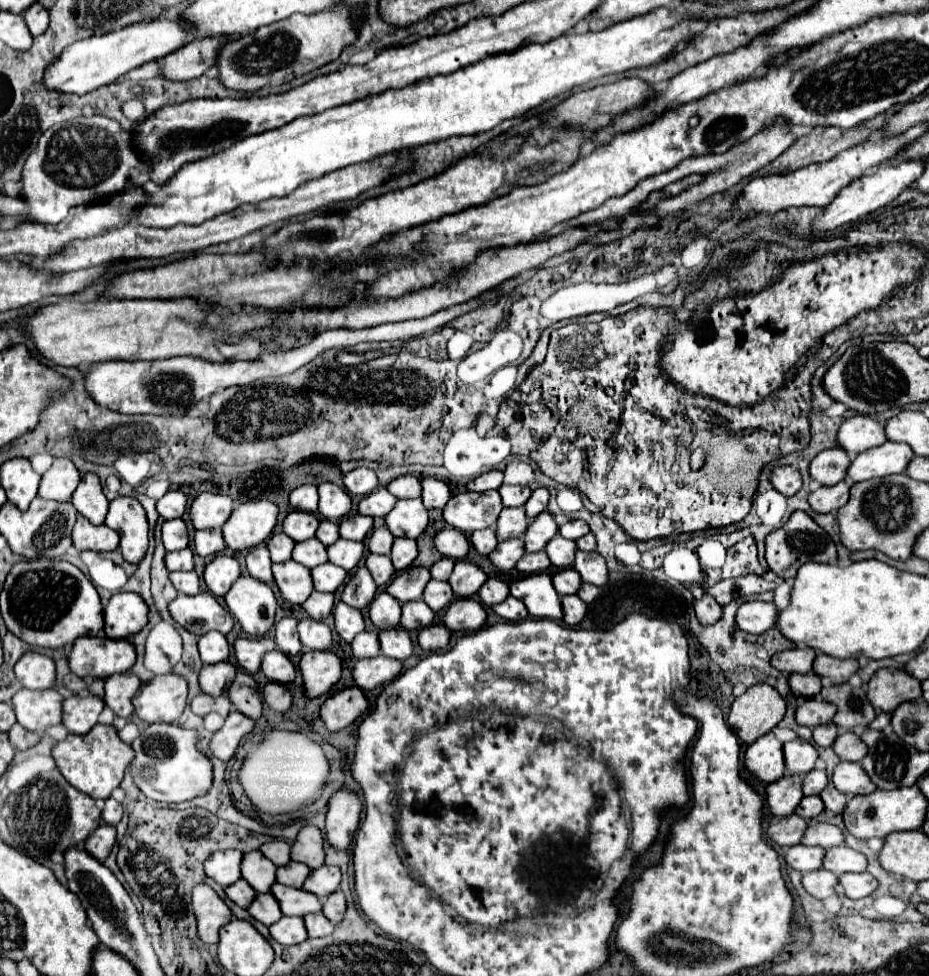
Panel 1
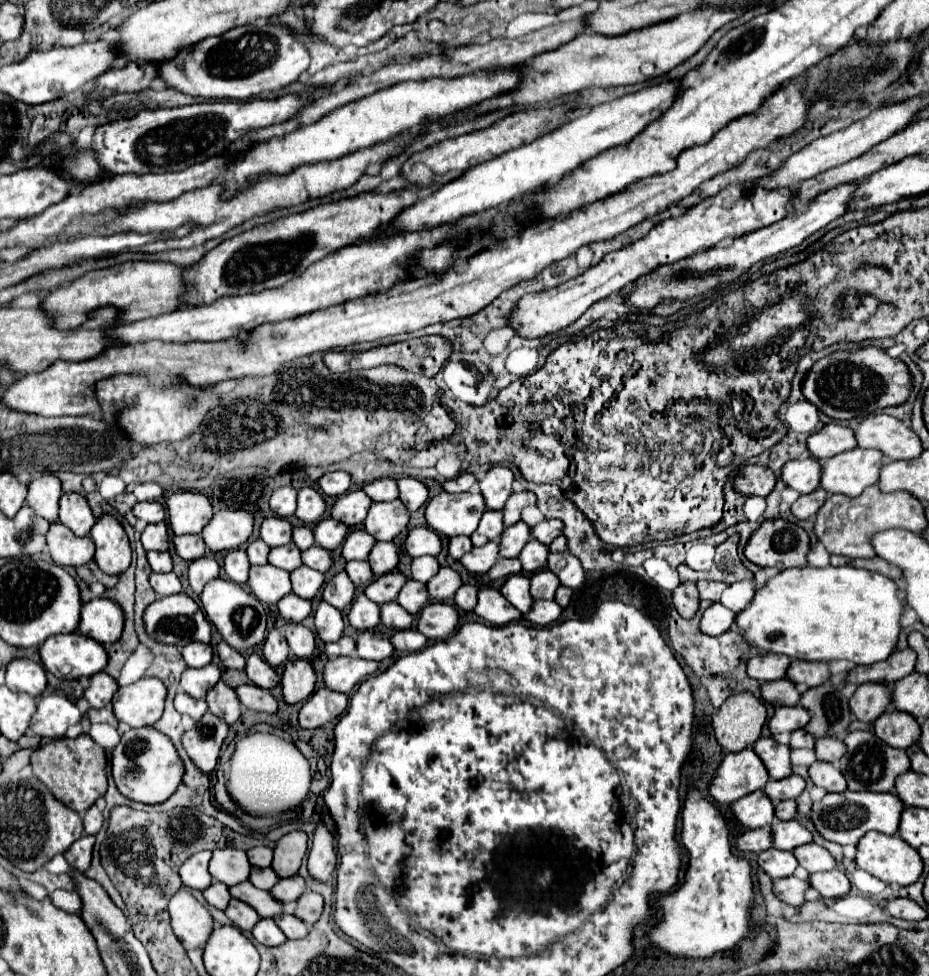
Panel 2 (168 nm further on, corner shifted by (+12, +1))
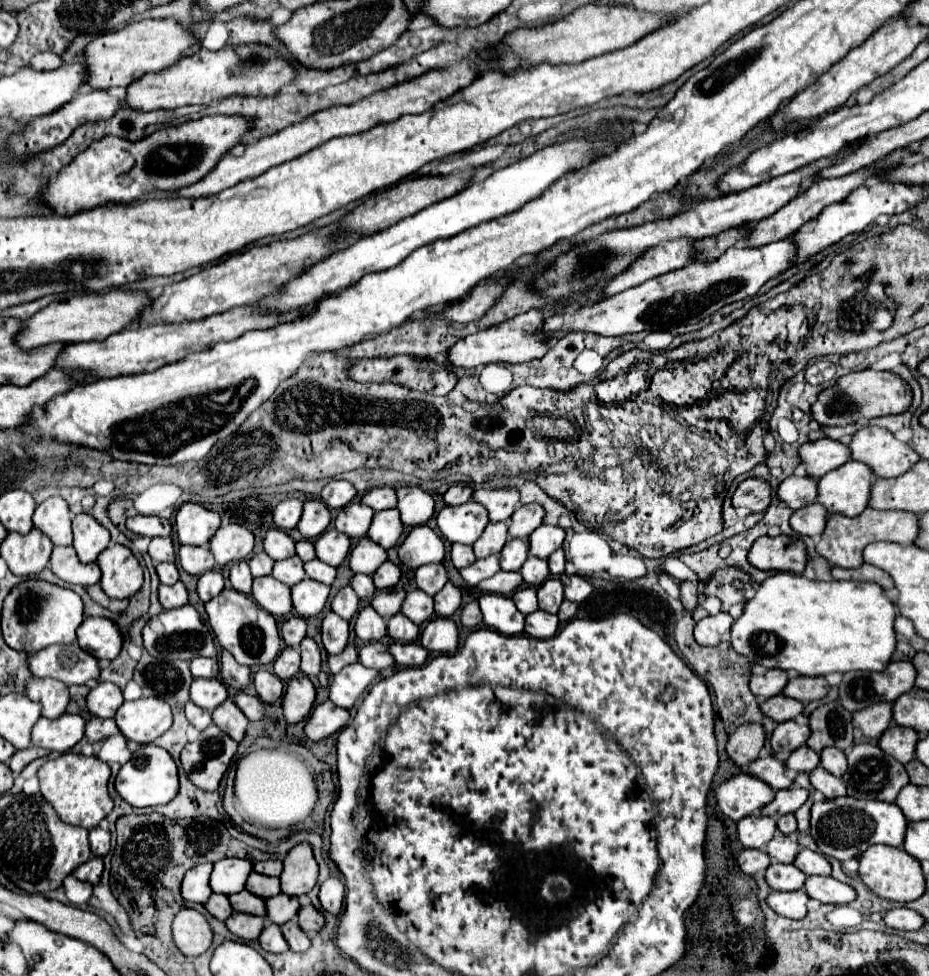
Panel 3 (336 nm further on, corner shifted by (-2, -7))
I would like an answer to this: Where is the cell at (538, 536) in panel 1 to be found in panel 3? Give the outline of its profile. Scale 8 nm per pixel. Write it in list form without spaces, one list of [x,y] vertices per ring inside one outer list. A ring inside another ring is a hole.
[[[522,538],[508,540],[506,548],[502,548],[502,552],[500,552],[500,568],[506,572],[514,572],[514,570],[518,572],[526,558],[528,558],[526,540],[522,540]]]

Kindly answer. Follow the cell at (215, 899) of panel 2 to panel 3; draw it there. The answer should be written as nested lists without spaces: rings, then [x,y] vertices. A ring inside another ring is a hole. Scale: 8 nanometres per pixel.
[[[212,894],[208,898],[208,902],[204,904],[204,908],[218,920],[226,920],[226,916],[232,914],[232,908],[230,908],[230,902],[228,902],[228,896],[222,896],[222,894]]]

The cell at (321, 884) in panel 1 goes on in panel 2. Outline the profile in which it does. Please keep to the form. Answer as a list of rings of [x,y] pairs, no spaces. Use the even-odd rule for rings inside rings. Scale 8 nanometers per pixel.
[[[294,876],[294,878],[284,878],[280,880],[272,890],[270,894],[276,898],[276,900],[282,900],[282,902],[290,902],[290,900],[298,900],[306,890],[306,880],[302,876]]]

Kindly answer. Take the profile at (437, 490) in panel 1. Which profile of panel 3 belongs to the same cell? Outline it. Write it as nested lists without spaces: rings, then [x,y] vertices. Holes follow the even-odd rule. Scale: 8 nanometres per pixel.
[[[418,486],[396,488],[396,496],[398,496],[398,506],[396,508],[402,516],[402,524],[406,524],[406,526],[426,524],[428,518],[434,514],[432,496]]]

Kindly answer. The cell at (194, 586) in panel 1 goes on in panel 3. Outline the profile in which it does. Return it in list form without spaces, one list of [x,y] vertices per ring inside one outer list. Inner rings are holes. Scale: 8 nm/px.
[[[182,582],[174,584],[174,586],[164,586],[160,584],[160,602],[164,606],[164,610],[172,610],[172,608],[178,608],[178,606],[184,606],[188,602],[188,592],[184,588]]]

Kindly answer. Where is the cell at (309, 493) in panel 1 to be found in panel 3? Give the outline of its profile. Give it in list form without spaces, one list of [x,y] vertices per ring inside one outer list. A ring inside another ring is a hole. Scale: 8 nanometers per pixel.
[[[288,498],[288,500],[280,502],[272,512],[272,520],[274,520],[276,528],[282,528],[282,530],[296,528],[296,524],[302,516],[302,504],[304,502],[298,498]]]

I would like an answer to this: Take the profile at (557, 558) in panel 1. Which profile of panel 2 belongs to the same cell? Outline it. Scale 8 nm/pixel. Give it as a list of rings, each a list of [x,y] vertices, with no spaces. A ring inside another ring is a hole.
[[[530,540],[518,558],[522,562],[524,572],[536,572],[546,568],[548,554],[550,554],[550,548],[546,544],[540,544],[538,540]]]

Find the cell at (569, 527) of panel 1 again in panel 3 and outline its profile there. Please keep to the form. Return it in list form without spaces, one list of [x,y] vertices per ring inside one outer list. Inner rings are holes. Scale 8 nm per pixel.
[[[540,524],[530,536],[528,536],[528,552],[530,556],[546,560],[554,550],[562,548],[564,542],[564,530],[560,526],[548,526]]]

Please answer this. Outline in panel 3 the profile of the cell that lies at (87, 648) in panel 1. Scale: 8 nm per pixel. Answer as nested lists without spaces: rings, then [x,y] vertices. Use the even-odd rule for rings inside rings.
[[[56,644],[40,652],[32,652],[26,666],[36,678],[56,678],[66,686],[88,684],[98,678],[100,666],[94,656],[80,650],[78,644]]]

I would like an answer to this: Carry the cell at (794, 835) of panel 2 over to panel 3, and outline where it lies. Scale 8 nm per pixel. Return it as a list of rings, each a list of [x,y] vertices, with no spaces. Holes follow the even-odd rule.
[[[776,832],[770,844],[766,846],[766,854],[772,858],[772,862],[780,862],[780,864],[794,862],[798,852],[800,852],[800,846],[788,836],[784,836],[782,832]]]

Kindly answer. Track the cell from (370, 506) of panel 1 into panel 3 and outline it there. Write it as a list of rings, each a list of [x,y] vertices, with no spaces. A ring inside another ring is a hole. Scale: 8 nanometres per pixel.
[[[350,502],[346,508],[338,512],[334,520],[334,528],[350,538],[364,538],[372,518],[374,518],[374,510],[370,506],[362,502]]]

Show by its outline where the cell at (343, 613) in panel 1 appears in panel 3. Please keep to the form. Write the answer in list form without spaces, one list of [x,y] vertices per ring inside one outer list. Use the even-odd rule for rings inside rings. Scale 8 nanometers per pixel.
[[[328,612],[322,622],[322,646],[328,654],[338,654],[348,642],[348,622],[338,614]]]

